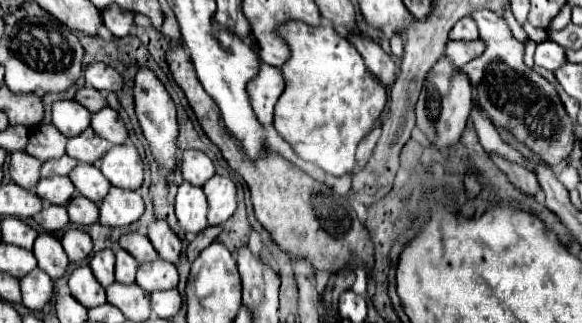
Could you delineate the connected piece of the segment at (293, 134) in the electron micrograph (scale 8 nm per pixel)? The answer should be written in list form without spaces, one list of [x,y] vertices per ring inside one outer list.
[[[286,22],[280,34],[290,44],[292,56],[280,68],[286,90],[274,110],[276,132],[290,144],[294,154],[330,176],[356,174],[356,150],[376,126],[384,106],[386,88],[368,72],[358,50],[332,26],[308,26]]]

